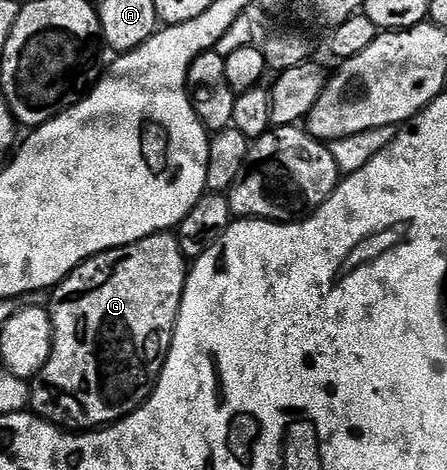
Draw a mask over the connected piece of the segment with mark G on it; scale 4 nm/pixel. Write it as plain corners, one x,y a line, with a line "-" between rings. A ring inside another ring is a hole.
171,232
145,236
128,246
118,246
112,250
95,254
88,262
81,263
68,278
64,278
58,286
50,291
49,311
52,324
52,350
48,362
30,383
30,409
39,417
44,418
46,422
52,422
54,426
68,432
90,432
104,426
110,426
112,422
118,422
120,418
132,414
150,396
151,389
155,386
155,382
159,379
159,373
163,370
173,340
173,332
177,324
177,316
181,308
183,289
187,283
188,273
189,259
181,252
178,237

